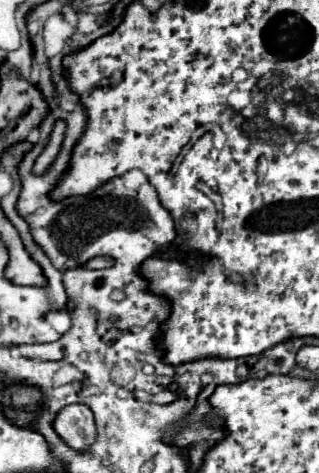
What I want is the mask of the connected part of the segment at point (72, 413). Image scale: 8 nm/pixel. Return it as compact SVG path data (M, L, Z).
M68 405L54 421L56 433L76 451L88 449L96 439L94 415L86 405Z

